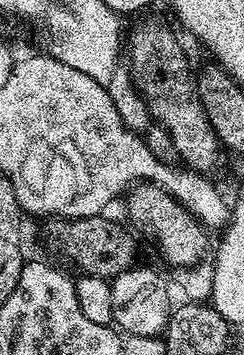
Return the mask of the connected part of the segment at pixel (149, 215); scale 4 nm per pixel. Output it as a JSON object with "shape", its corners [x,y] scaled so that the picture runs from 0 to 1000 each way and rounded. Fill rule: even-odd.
{"shape":[[[566,515],[512,546],[516,600],[533,608],[537,637],[570,634],[607,665],[631,676],[639,699],[664,710],[664,724],[730,766],[730,803],[746,811],[750,839],[762,848],[807,848],[816,854],[857,851],[869,831],[869,786],[885,786],[885,752],[877,749],[881,693],[861,690],[865,668],[787,603],[746,580],[713,555],[689,552],[656,527],[611,515]]]}

